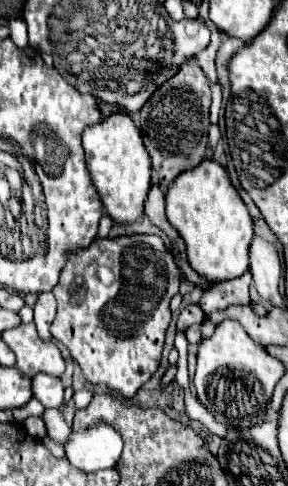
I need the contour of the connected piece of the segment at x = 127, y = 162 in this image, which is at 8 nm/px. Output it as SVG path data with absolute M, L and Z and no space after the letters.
M116 112L90 126L82 134L86 164L102 204L114 222L136 222L144 214L144 200L150 190L150 158L142 144L140 130L126 112Z

